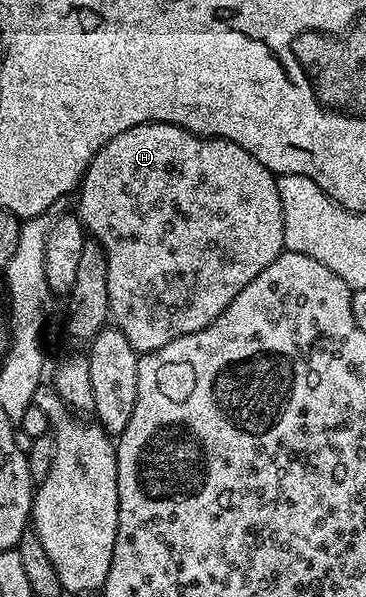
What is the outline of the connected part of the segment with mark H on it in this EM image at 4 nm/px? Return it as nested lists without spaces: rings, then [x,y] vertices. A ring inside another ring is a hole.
[[[142,123],[133,129],[125,129],[113,141],[106,143],[87,166],[87,173],[81,180],[79,208],[77,214],[83,223],[86,234],[98,243],[107,258],[107,284],[109,301],[107,309],[110,322],[123,334],[125,341],[133,345],[136,353],[156,351],[177,337],[197,333],[205,329],[226,307],[233,297],[261,273],[284,250],[283,245],[283,206],[277,193],[276,176],[261,161],[257,161],[241,145],[227,139],[209,139],[192,134],[184,127],[174,127],[168,123]]]

